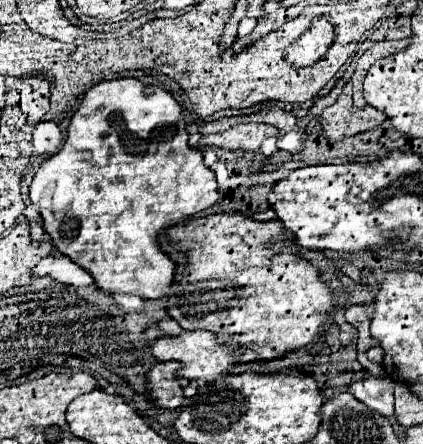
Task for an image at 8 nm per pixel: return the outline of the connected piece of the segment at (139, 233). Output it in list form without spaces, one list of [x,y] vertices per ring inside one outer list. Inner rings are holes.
[[[113,79],[113,81],[103,81],[99,85],[93,85],[79,109],[75,111],[75,115],[71,117],[69,125],[67,125],[67,139],[63,143],[63,147],[51,155],[47,161],[41,163],[39,171],[33,177],[33,183],[29,185],[29,199],[31,203],[39,209],[41,219],[43,219],[43,229],[49,233],[51,243],[63,253],[67,255],[71,261],[75,261],[79,267],[83,267],[85,271],[89,271],[93,275],[93,279],[97,281],[97,287],[107,291],[107,293],[123,293],[123,295],[137,295],[141,299],[159,299],[163,297],[173,281],[173,273],[175,273],[175,263],[167,257],[161,255],[161,249],[157,245],[157,231],[171,227],[187,217],[193,217],[209,207],[213,207],[219,199],[219,189],[217,189],[217,181],[215,181],[215,173],[203,163],[203,155],[199,149],[191,149],[187,143],[187,131],[185,131],[185,121],[181,117],[181,107],[179,103],[171,97],[171,93],[163,91],[163,89],[155,89],[153,93],[145,93],[143,83],[139,79]]]

